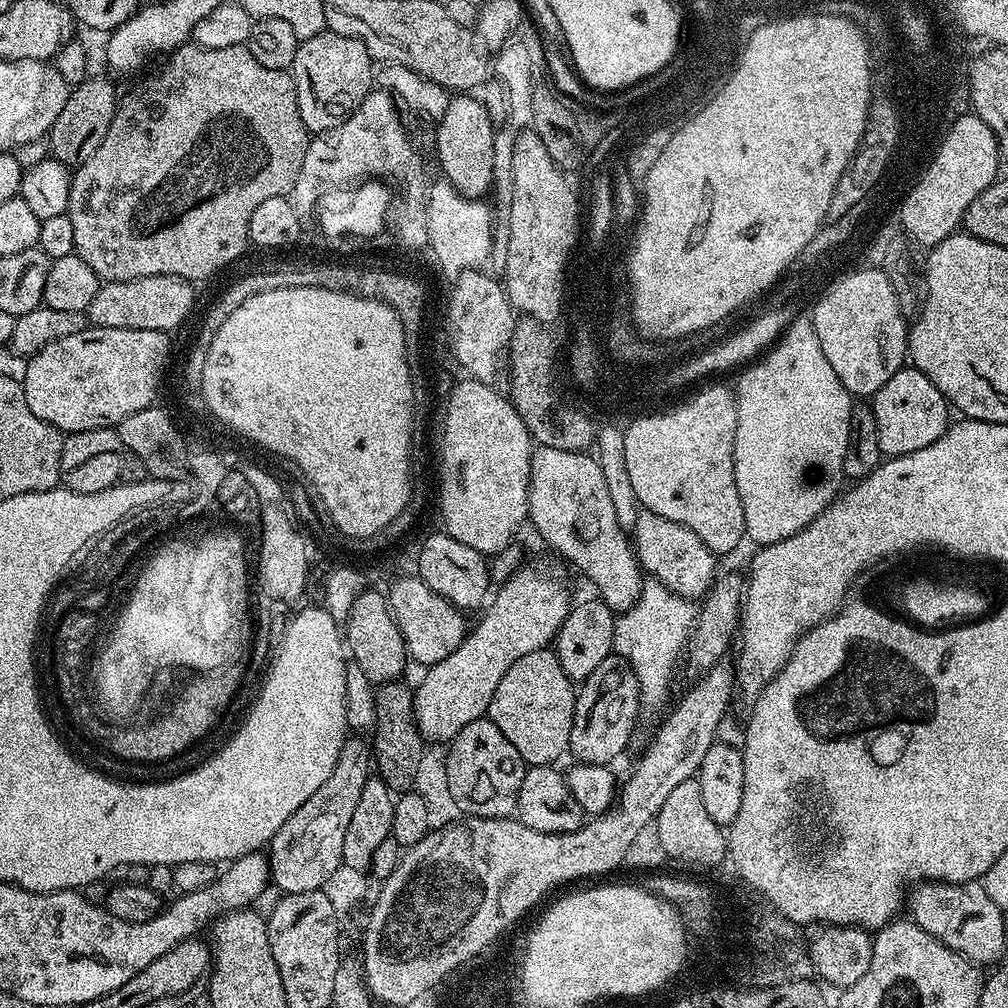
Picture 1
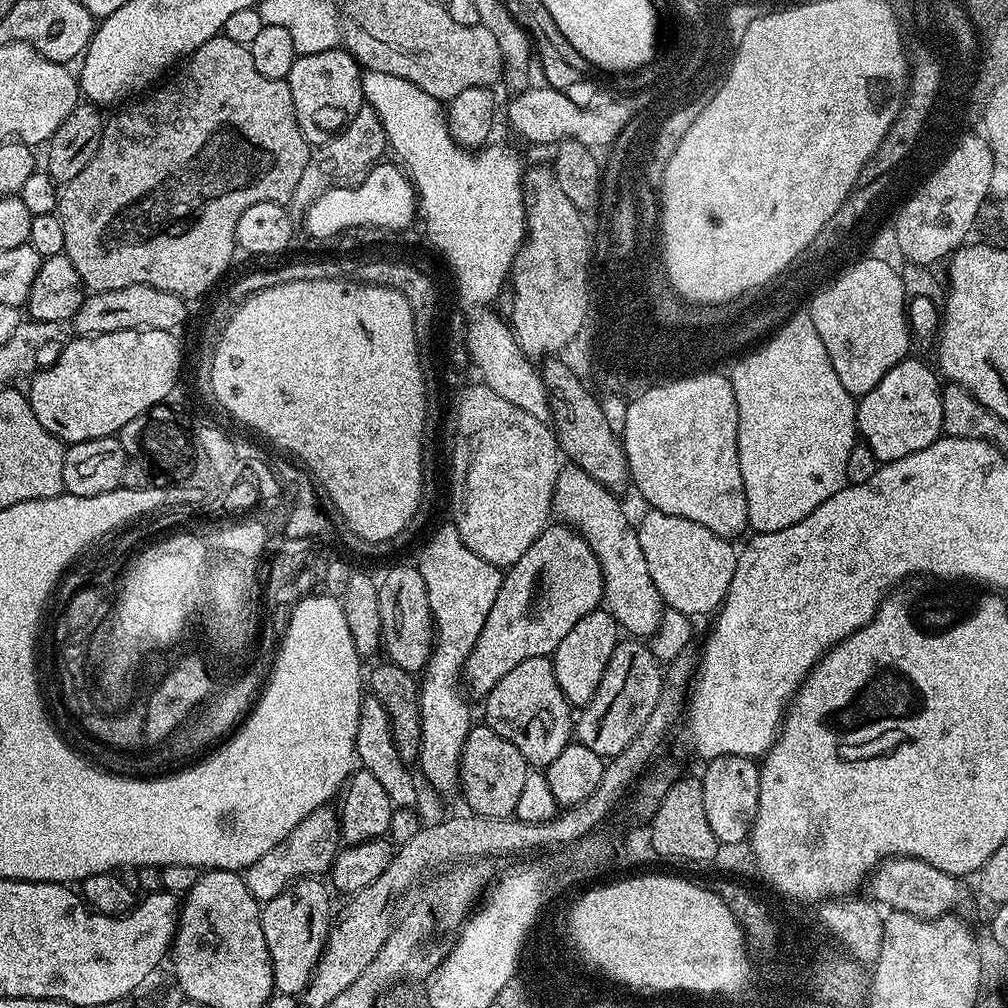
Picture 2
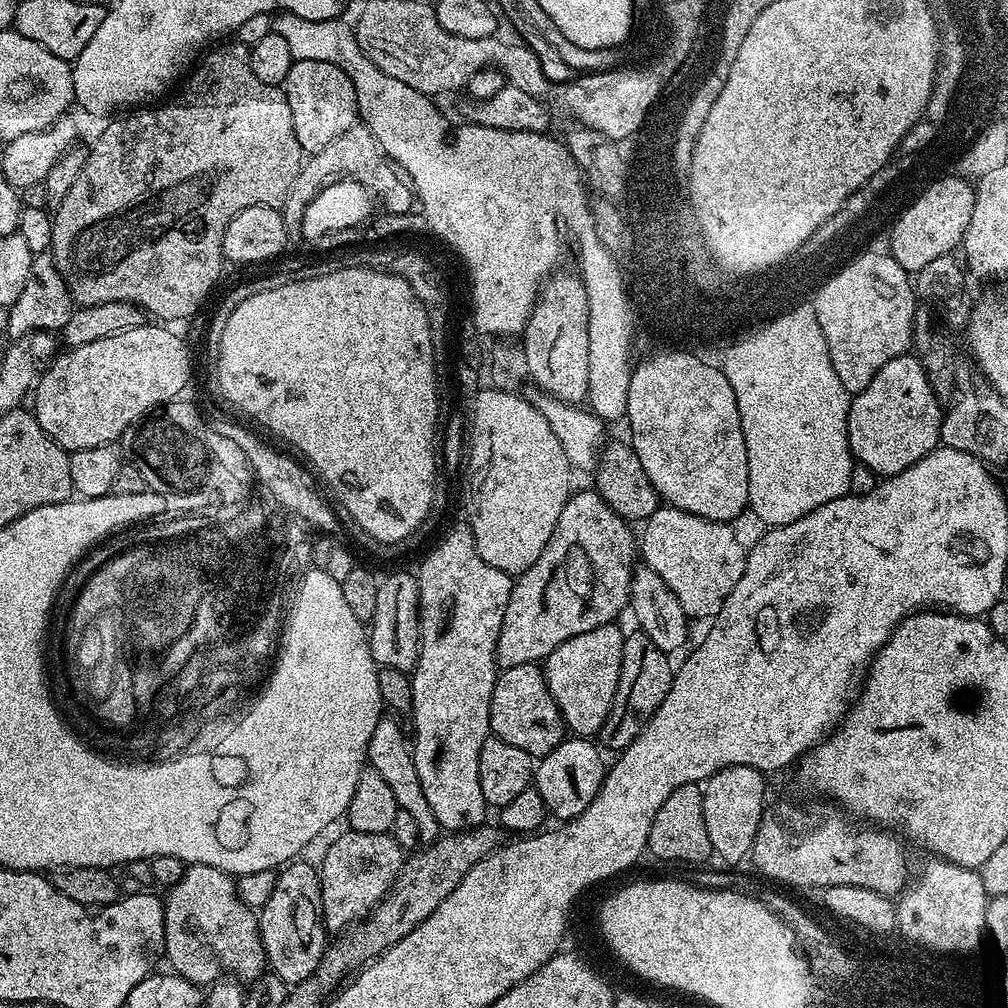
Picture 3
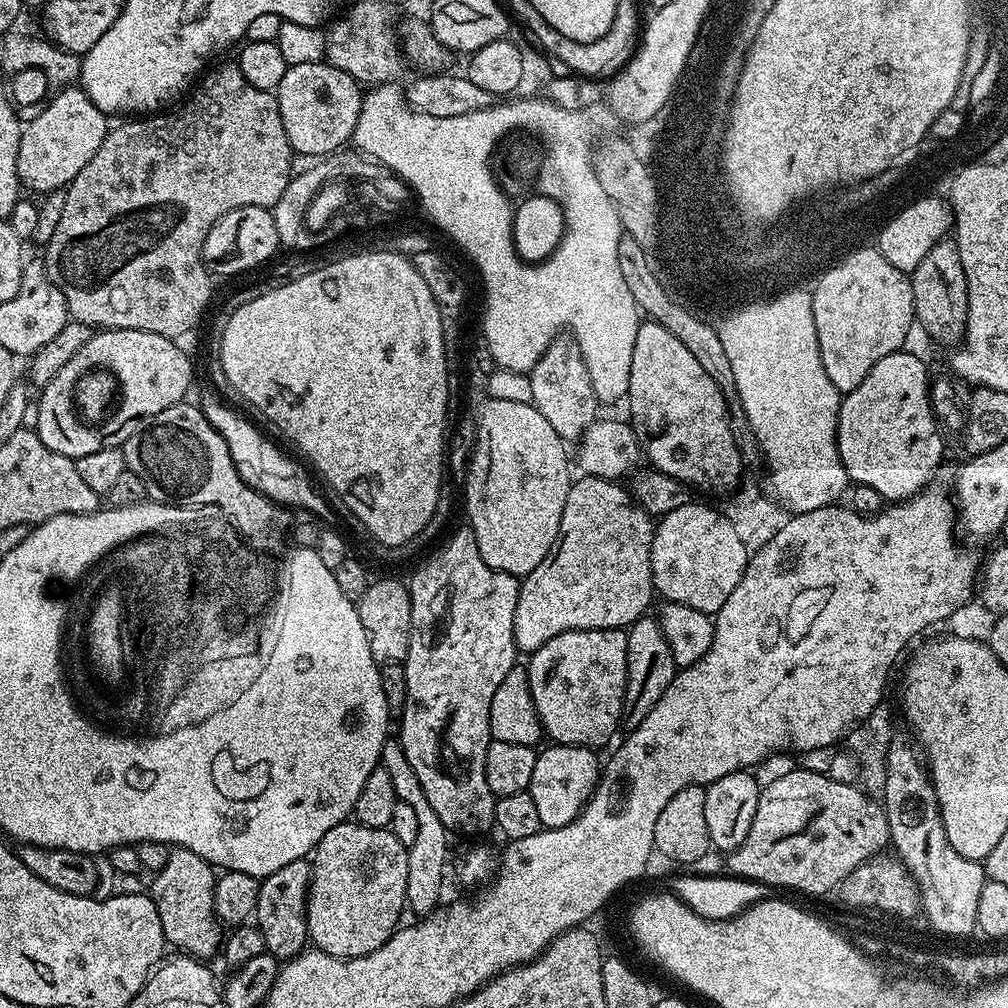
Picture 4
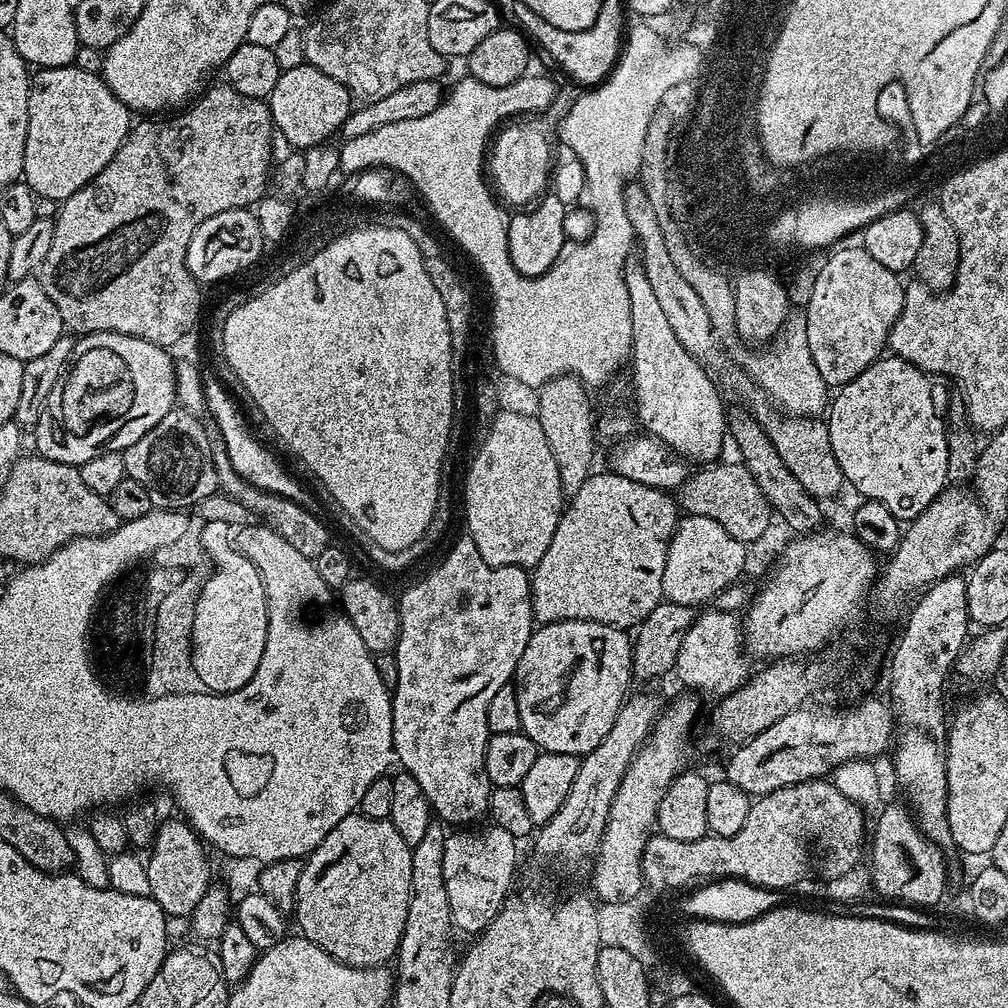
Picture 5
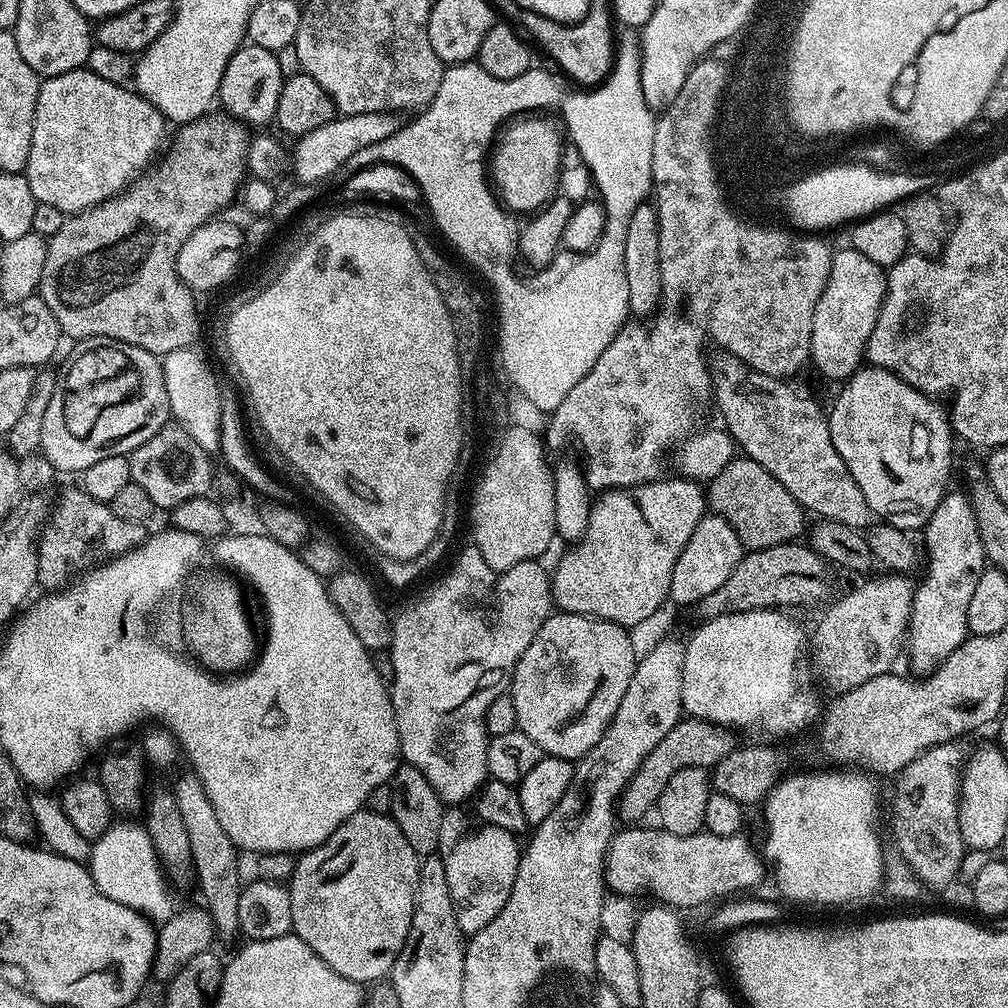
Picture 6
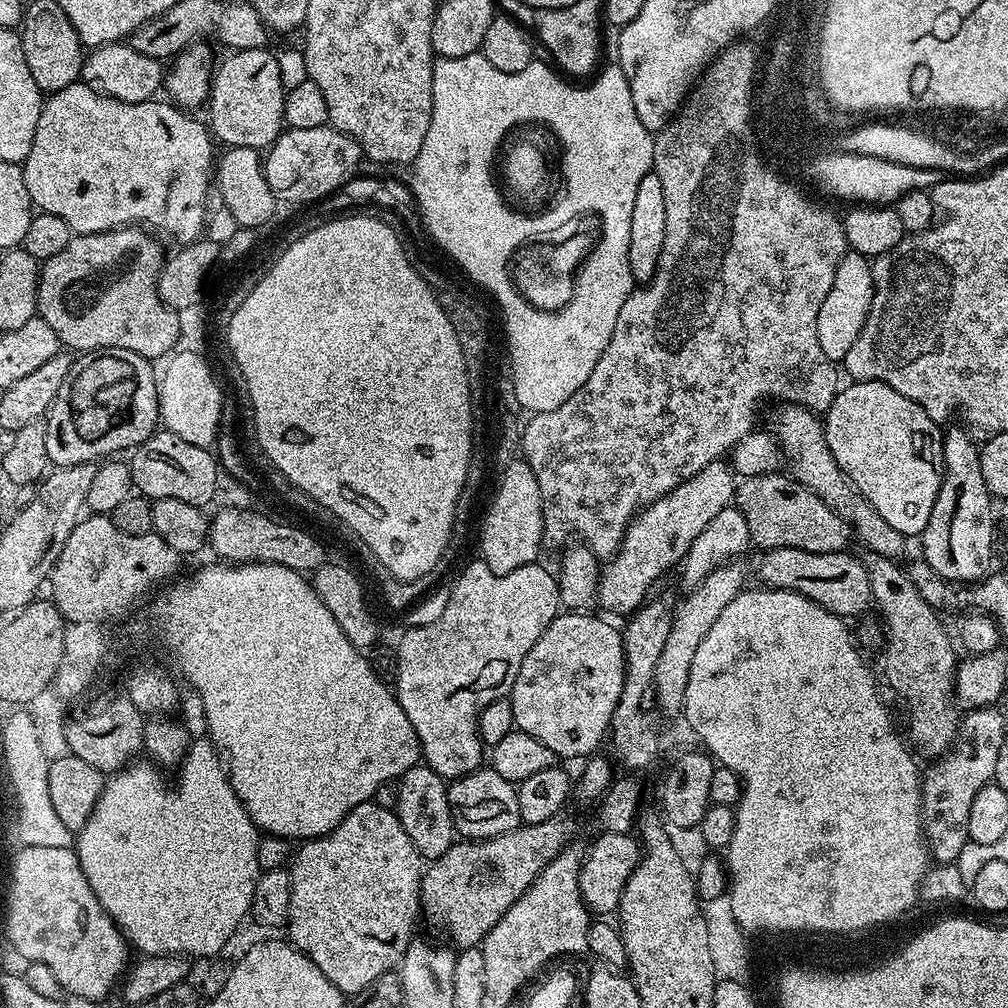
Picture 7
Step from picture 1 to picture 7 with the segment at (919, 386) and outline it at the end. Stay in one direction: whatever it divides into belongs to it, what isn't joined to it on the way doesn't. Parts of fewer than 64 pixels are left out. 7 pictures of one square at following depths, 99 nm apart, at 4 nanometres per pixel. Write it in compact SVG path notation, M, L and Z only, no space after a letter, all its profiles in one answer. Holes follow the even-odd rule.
M862 380L852 382L841 387L840 393L834 398L834 402L826 413L826 419L823 421L824 437L830 446L830 454L834 454L834 462L838 462L838 466L848 475L852 485L868 499L870 506L874 506L874 510L878 510L878 514L882 516L896 530L900 531L904 537L919 537L924 531L924 527L928 524L930 518L930 510L934 510L934 502L940 493L940 477L944 474L944 437L942 428L937 421L930 418L930 414L926 414L926 410L922 410L922 406L918 406L910 398L906 398L906 394L898 394L898 390L894 390L890 386L886 386L882 382L874 382L873 380Z

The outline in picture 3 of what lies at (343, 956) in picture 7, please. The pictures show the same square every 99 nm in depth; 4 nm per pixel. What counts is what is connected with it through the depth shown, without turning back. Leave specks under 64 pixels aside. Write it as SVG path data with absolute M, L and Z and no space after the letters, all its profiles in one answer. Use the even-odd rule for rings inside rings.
M344 830L344 833L325 850L324 861L318 864L321 882L321 914L325 929L332 934L339 933L363 920L372 909L377 908L380 899L392 889L392 884L398 878L405 859L405 849L400 848L398 842L389 833L366 834Z

